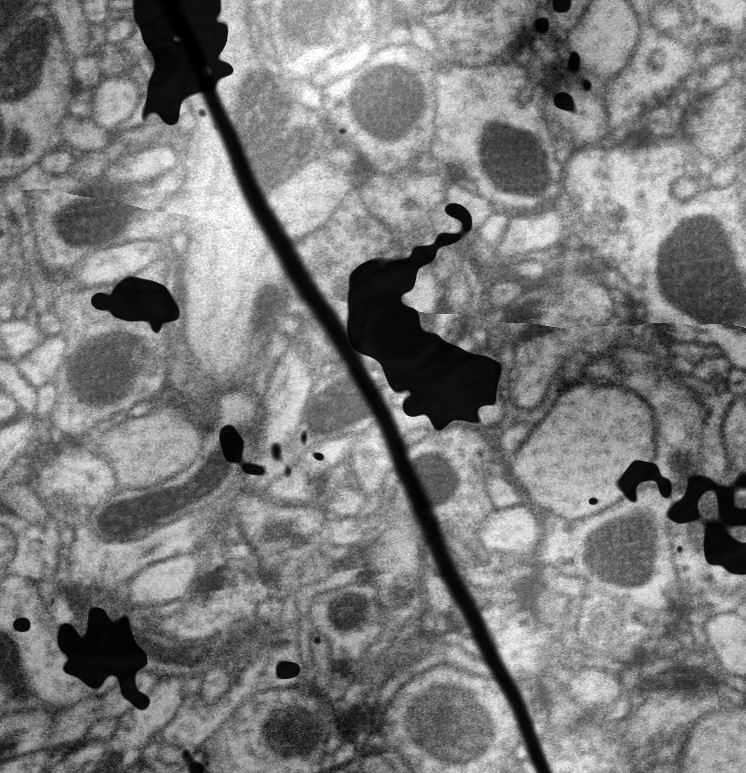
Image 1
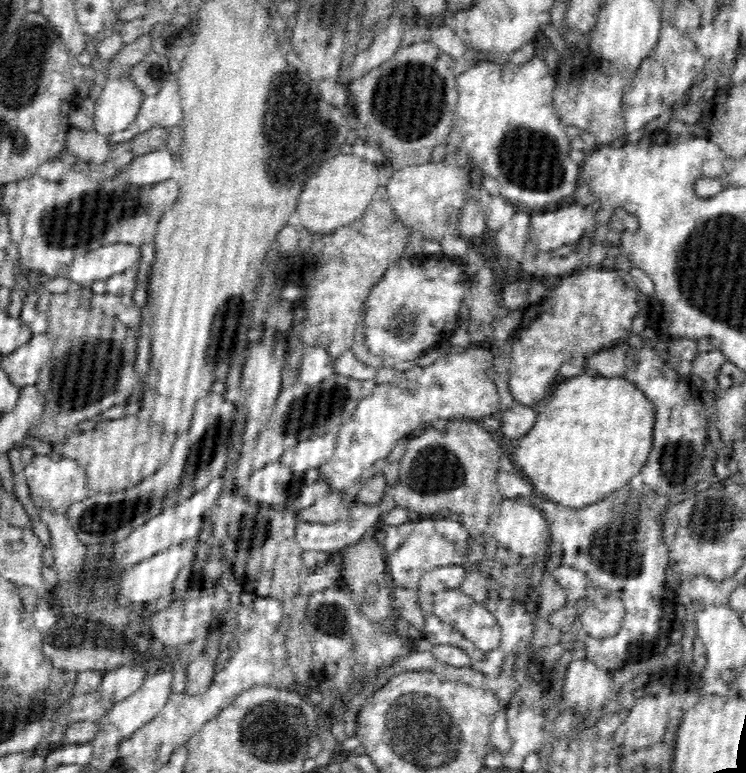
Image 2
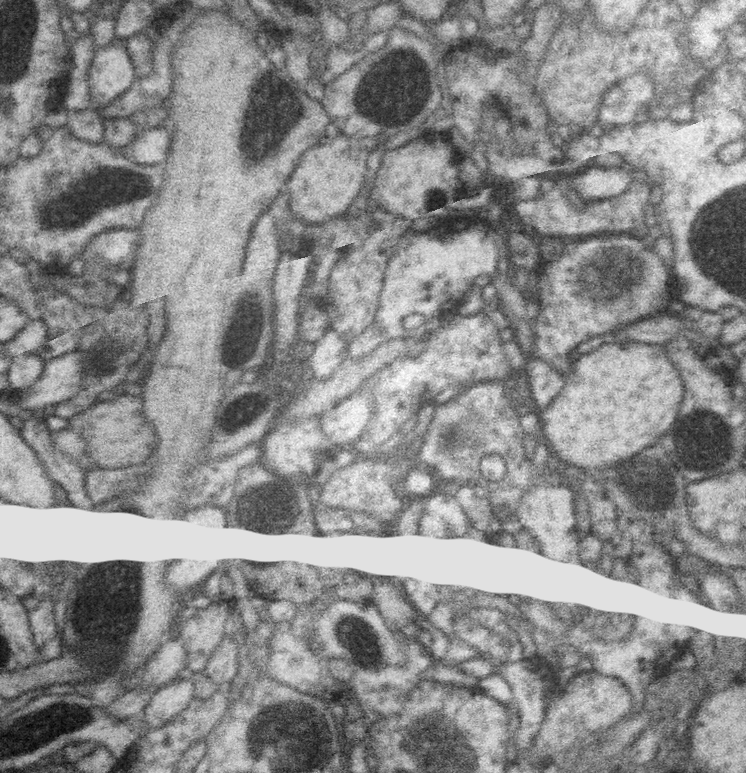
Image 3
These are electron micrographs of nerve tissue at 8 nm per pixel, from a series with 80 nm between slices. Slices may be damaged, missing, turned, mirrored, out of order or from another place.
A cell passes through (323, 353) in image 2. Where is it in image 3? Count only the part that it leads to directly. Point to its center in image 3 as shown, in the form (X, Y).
(329, 351)

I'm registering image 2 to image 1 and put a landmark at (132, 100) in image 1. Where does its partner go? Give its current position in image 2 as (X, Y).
(128, 110)

